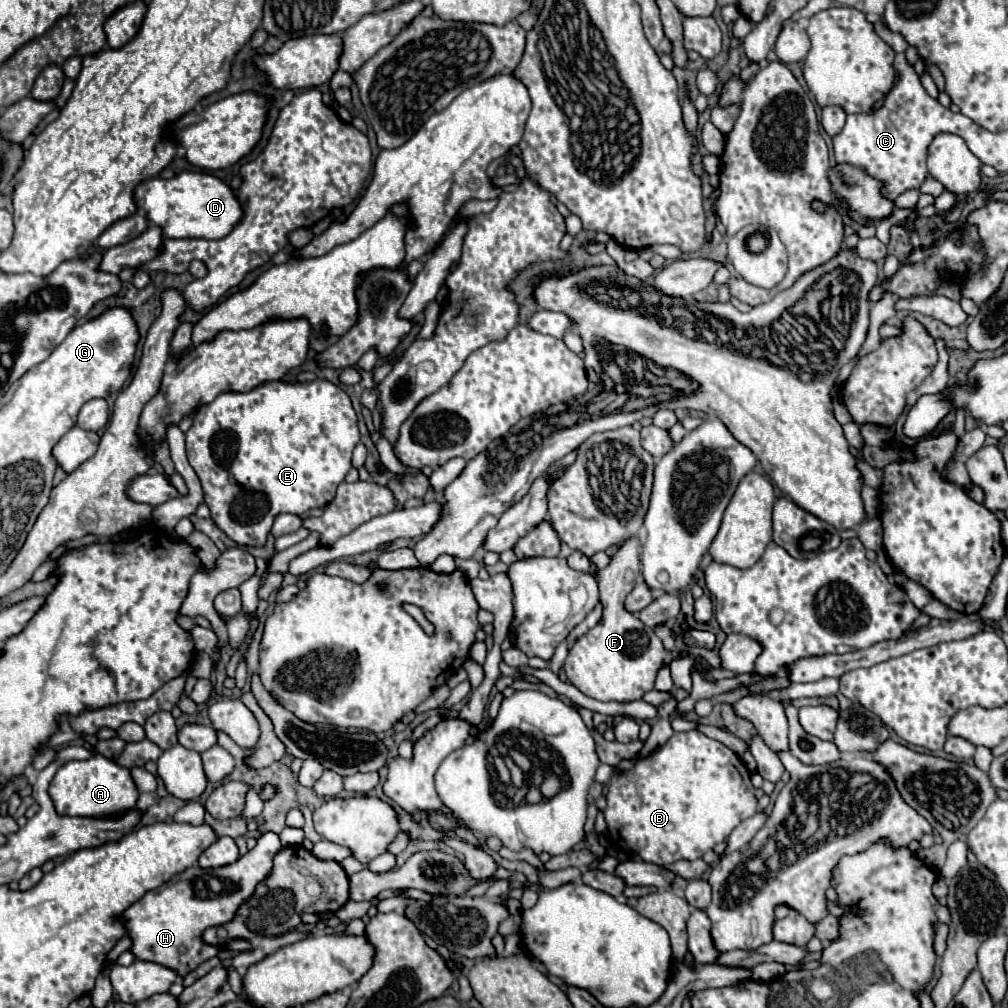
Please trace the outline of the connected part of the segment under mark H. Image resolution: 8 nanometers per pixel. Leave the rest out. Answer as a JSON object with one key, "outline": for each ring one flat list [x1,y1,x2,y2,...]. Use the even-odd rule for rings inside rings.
{"outline":[[264,832,262,838,258,838,256,848,234,864,212,870,204,870,198,864,190,866,156,890,144,894,120,916,128,938,132,940,130,952,138,960,164,964,176,970,180,976,216,956,218,948,206,944,202,940,202,932,210,926,220,926,234,918,236,908,244,902,244,898,250,898,256,884,270,874,272,858,280,852,280,848,280,838,274,832]]}

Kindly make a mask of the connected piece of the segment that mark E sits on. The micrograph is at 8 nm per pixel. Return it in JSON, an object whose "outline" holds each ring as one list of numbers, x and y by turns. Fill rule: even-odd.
{"outline":[[320,378,314,380,314,382,294,382,294,384,276,380,276,382,264,382,250,392,222,392,210,404,204,404,198,410,190,430,186,432,186,456,188,456,190,466,194,468,194,472,200,478,204,504,210,508,210,518,214,520,214,524,230,540,234,540,240,546,262,546,266,542,266,536,268,536,268,532,272,528,272,522,278,514,284,514,284,512,302,514,302,512,308,512,312,508,324,508,334,498,336,486,344,480,344,476,348,474,348,470,352,466,350,464,352,450,358,442,360,442,360,432,358,432,358,424,356,424,356,412,354,412,352,402,350,402,350,398,344,390,340,390,338,386,334,386,328,380,320,382]]}

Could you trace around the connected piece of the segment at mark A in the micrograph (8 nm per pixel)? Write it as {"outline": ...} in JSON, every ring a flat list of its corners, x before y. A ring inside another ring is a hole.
{"outline":[[94,754,88,760,70,760,60,766,48,786,48,794,58,814,88,818,120,818,136,808,140,796,130,770,102,754]]}

